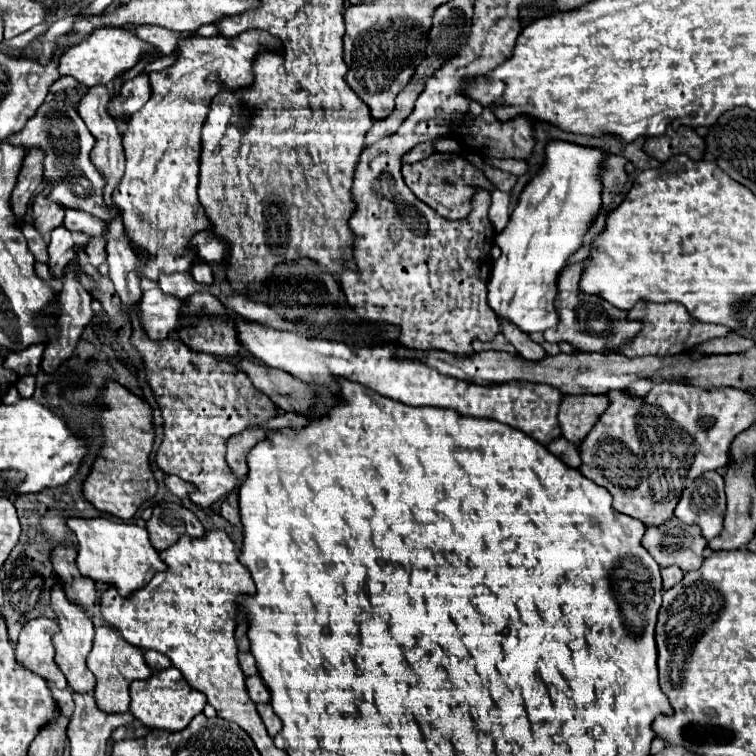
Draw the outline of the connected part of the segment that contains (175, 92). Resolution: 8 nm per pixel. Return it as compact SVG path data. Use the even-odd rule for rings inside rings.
M248 30L242 32L236 38L226 36L214 36L214 38L202 38L202 36L186 36L178 42L178 62L158 74L150 74L150 100L138 110L138 114L130 116L126 122L126 130L122 134L124 154L126 154L126 172L116 186L112 198L118 208L122 208L122 220L126 228L126 236L136 244L150 252L150 258L138 256L142 276L150 280L158 280L160 272L174 274L174 272L188 272L192 268L194 252L188 250L188 242L202 230L210 226L210 220L206 218L204 206L198 200L198 174L200 174L200 130L206 122L206 114L210 108L210 102L218 94L220 80L234 80L234 88L242 90L242 86L248 86L254 80L252 74L252 62L258 56L258 50L278 50L278 38L270 38L264 30Z

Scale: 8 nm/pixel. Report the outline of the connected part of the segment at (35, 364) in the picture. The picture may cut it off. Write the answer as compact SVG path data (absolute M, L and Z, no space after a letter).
M34 344L22 352L8 352L8 356L4 356L4 366L14 370L18 374L18 378L22 378L26 374L36 376L40 370L42 352L44 352L44 344Z

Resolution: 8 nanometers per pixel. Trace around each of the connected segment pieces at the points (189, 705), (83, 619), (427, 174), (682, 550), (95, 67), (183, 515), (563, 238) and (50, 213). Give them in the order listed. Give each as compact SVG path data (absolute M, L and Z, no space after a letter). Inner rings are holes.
M166 668L162 672L154 672L150 678L146 680L134 680L130 684L130 712L134 714L134 718L138 718L142 724L150 726L150 728L162 728L162 730L170 730L170 732L178 732L184 726L188 726L188 722L200 714L206 706L206 696L202 692L198 692L196 688L192 688L184 676L180 674L178 668Z
M58 582L58 584L54 586L54 590L52 590L52 608L54 608L56 618L58 618L58 624L60 624L60 632L54 634L54 638L52 638L54 648L56 648L56 664L58 664L58 668L62 670L62 674L66 676L68 686L70 686L74 692L80 692L80 694L82 694L82 692L84 692L84 694L86 694L86 692L92 692L94 686L96 686L96 678L94 678L94 674L92 674L92 672L88 670L88 666L86 666L86 656L88 656L88 652L92 650L94 626L92 626L88 614L86 614L82 608L78 608L78 606L72 604L72 602L68 602L68 598L66 598L60 582Z
M432 154L422 162L416 164L404 164L402 176L408 184L408 188L418 194L422 202L426 202L430 208L434 208L442 218L450 220L462 220L470 214L472 208L472 196L476 194L476 188L484 188L488 192L494 190L494 184L484 176L480 168L476 168L472 162L462 158L460 154Z
M672 522L662 526L648 526L642 538L642 546L650 550L660 568L676 564L684 572L700 568L706 544L708 542L702 538L698 526L680 524L680 528L674 528Z
M98 28L90 34L90 38L82 40L78 46L70 46L62 58L60 58L60 74L74 76L80 80L84 86L100 86L100 84L110 84L114 78L120 74L132 70L142 56L152 54L156 56L156 50L140 40L132 30L114 30L114 28Z
M158 504L146 528L150 534L150 542L158 552L176 544L180 536L190 538L204 536L204 526L196 518L196 514L180 504Z
M550 142L550 144L546 146L546 164L542 166L540 174L536 174L536 176L530 180L530 184L524 188L524 192L522 192L522 196L520 196L520 202L518 202L518 206L514 208L514 214L510 216L508 226L506 226L506 228L498 234L498 238L496 238L500 250L502 250L502 256L496 260L494 268L492 268L490 282L488 282L488 306L494 310L494 314L496 314L498 320L508 320L508 322L516 324L516 326L518 326L522 332L526 332L526 334L532 334L532 332L544 332L546 328L558 324L558 315L555 311L552 311L552 294L556 292L556 276L558 276L558 272L566 266L568 256L574 254L574 252L580 248L582 236L584 236L586 230L592 226L594 216L596 216L596 212L598 212L600 206L602 206L602 200L600 200L600 194L602 194L602 182L600 182L600 178L598 178L598 174L600 174L598 164L600 164L602 158L604 158L604 154L602 154L600 150L596 150L596 148L582 148L582 146L568 144L568 142ZM540 300L546 300L546 304L542 306Z
M42 190L32 204L32 212L34 212L34 222L36 222L36 230L42 234L50 234L58 224L62 224L64 220L64 206L58 206L58 202L50 202L48 192Z

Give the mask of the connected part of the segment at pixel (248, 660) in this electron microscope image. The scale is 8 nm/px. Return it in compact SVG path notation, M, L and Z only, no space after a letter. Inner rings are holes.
M240 652L240 654L238 654L238 660L240 660L240 666L242 666L242 670L244 670L246 676L254 676L254 674L258 674L254 656L252 656L250 652Z

